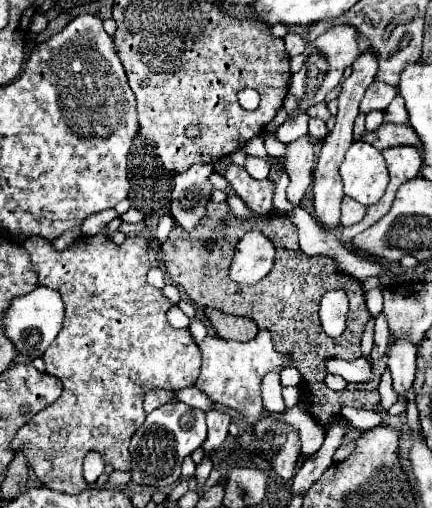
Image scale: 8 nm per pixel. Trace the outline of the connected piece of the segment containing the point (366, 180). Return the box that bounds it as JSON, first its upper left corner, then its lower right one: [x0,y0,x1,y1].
[340,141,388,205]

